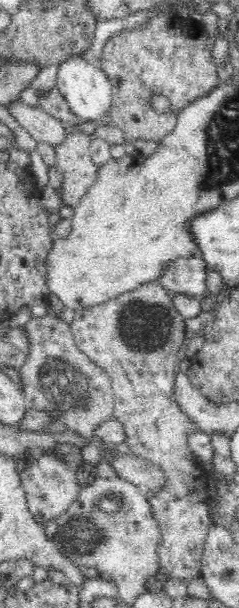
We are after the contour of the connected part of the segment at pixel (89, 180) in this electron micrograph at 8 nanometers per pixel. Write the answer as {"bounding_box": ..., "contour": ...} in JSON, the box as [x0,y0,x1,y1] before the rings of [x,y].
{"bounding_box":[54,122,100,209],"contour":[[[68,122],[63,124],[67,137],[63,143],[54,146],[56,165],[63,176],[59,198],[62,205],[69,205],[75,209],[79,200],[97,181],[100,166],[91,159],[90,148],[93,142],[91,136],[76,130],[75,125]]]}

